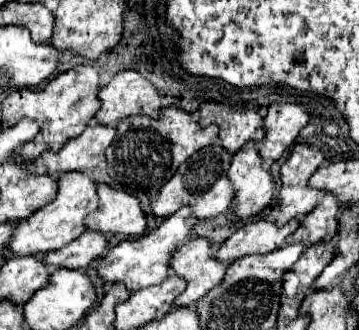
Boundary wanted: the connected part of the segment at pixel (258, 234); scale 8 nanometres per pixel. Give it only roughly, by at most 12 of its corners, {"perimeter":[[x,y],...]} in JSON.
{"perimeter":[[299,220],[277,226],[247,222],[221,244],[215,258],[231,262],[281,248]]}

